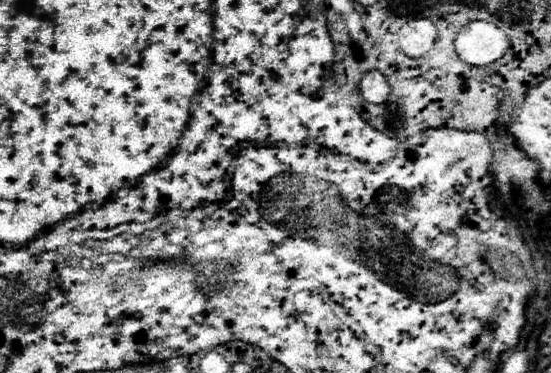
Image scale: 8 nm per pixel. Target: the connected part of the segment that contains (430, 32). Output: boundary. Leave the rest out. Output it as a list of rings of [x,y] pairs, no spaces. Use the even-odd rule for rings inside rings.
[[[411,18],[399,28],[397,36],[401,50],[411,58],[419,58],[435,44],[437,28],[429,18]]]

